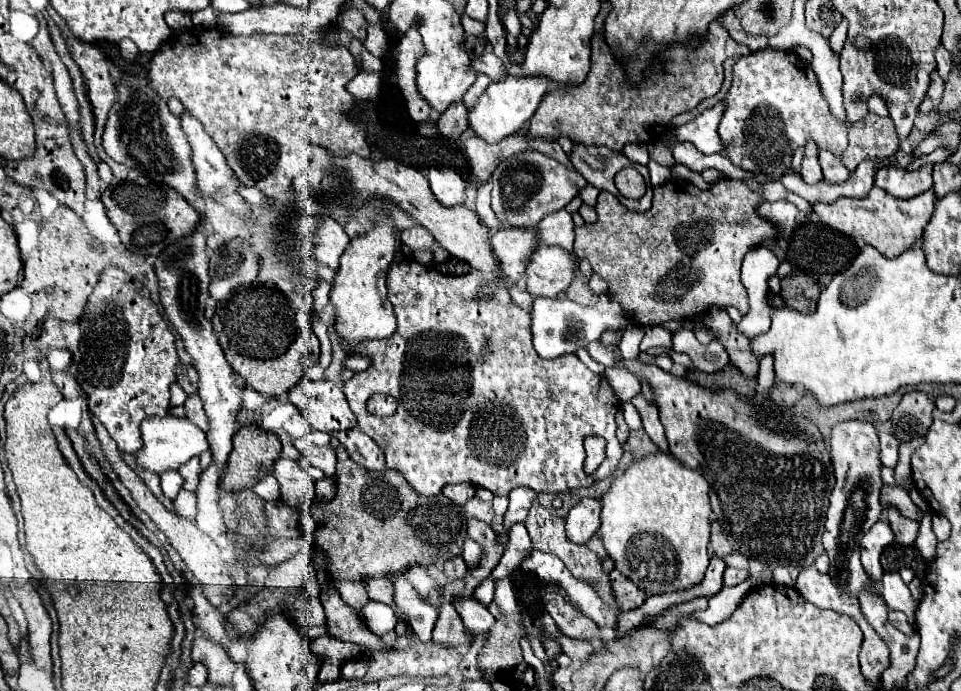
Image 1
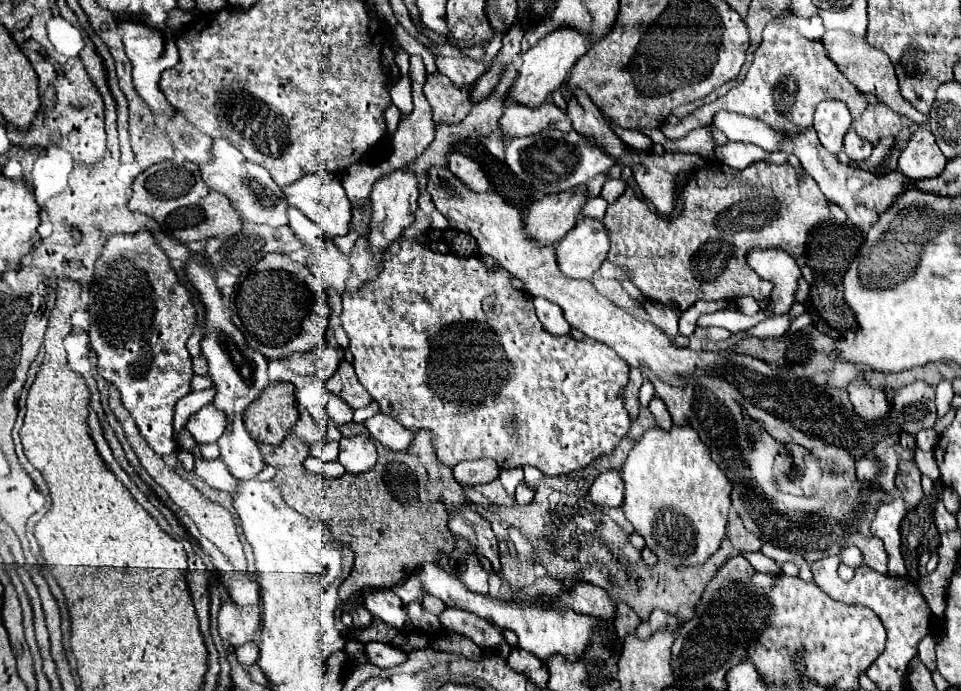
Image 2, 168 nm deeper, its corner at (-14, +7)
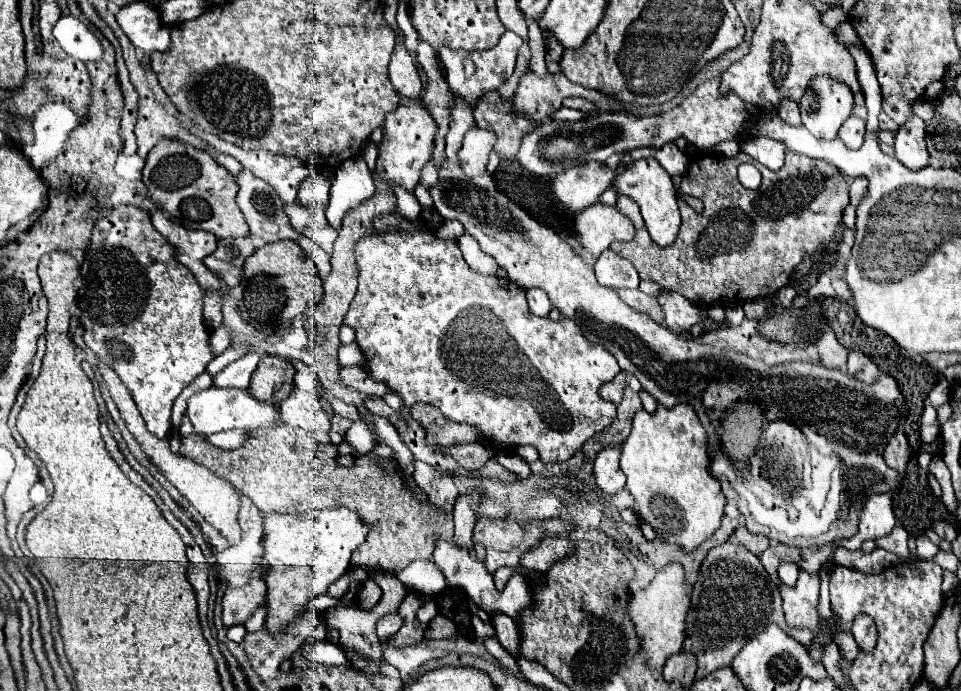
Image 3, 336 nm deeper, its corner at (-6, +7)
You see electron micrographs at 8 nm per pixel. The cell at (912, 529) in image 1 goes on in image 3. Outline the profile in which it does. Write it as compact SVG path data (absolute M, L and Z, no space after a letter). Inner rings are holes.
M899 428L897 434L889 440L889 444L885 448L885 462L889 468L895 468L899 472L899 476L905 476L911 456L913 456L913 450L909 446L909 440L907 440L905 432Z

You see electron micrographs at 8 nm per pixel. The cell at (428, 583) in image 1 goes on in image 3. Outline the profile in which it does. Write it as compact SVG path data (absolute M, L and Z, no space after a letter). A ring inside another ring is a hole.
M461 494L457 498L457 504L455 504L455 536L453 536L453 544L459 544L459 548L467 548L471 550L473 548L473 526L475 526L475 510L473 506L477 506L481 500L477 494Z

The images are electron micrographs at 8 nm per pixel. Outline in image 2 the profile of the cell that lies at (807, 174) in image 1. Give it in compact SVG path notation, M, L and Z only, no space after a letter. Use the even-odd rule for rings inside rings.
M825 100L817 106L813 128L819 136L819 142L833 154L839 154L843 150L843 136L851 128L851 114L847 110L847 104L841 100Z

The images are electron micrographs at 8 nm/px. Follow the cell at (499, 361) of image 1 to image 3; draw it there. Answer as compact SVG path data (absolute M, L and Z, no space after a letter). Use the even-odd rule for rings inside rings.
M403 222L401 234L375 234L375 236L359 240L359 244L355 246L355 254L357 254L357 264L359 264L359 286L357 286L357 294L349 306L349 312L343 320L343 324L351 326L355 330L355 342L365 358L365 362L359 366L367 372L367 376L371 380L385 384L393 394L397 394L403 400L403 410L411 410L415 404L433 404L435 408L441 410L441 414L447 420L465 422L465 424L471 424L473 428L477 428L485 446L491 446L491 442L497 448L533 446L539 452L539 460L547 462L547 464L559 464L559 462L569 460L571 456L575 456L575 452L579 452L579 448L583 448L583 444L593 434L603 432L609 424L613 424L615 412L617 412L615 404L601 400L597 390L603 382L609 382L619 374L621 368L619 368L615 356L611 352L607 352L607 348L603 348L601 344L589 342L583 336L581 328L575 326L569 318L563 318L561 322L553 322L551 318L533 316L527 308L527 298L525 298L523 288L519 288L517 284L513 284L507 278L475 274L467 266L465 258L461 256L459 246L453 240L439 240L421 224Z

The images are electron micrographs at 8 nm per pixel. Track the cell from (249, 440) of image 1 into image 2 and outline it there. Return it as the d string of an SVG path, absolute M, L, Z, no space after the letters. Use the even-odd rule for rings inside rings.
M269 382L269 386L243 412L247 432L257 442L277 444L299 418L291 382Z

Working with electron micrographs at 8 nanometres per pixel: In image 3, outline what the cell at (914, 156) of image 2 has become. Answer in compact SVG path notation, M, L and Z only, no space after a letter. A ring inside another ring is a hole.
M911 116L895 134L895 156L897 160L911 168L927 168L929 152L925 144L925 122L919 116Z

